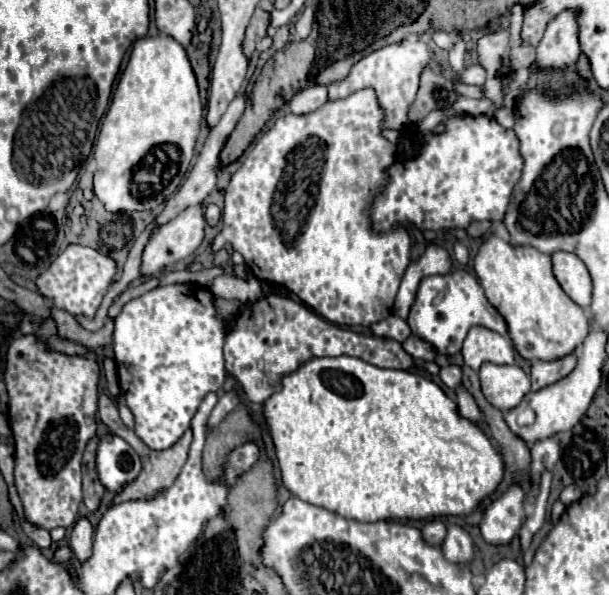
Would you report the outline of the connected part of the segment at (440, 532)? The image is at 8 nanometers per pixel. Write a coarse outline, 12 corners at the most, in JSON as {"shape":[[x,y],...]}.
{"shape":[[439,520],[427,522],[421,532],[423,540],[439,546],[447,534]]}

